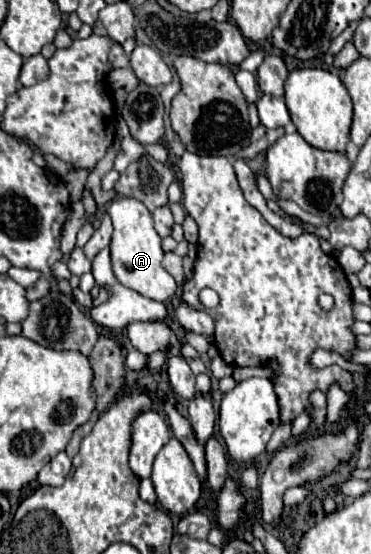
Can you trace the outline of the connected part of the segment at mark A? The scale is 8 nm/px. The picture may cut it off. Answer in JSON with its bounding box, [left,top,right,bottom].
[108,197,176,301]

